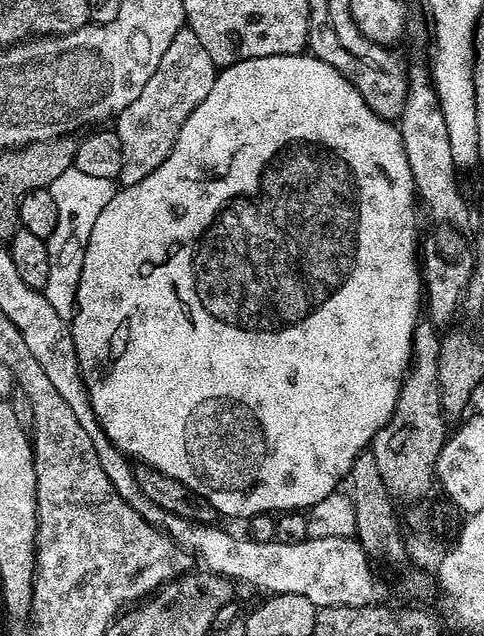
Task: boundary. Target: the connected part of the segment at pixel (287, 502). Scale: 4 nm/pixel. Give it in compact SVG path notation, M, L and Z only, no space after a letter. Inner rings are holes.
M302 54L302 55L300 55L300 56L272 56L272 57L271 57L271 58L251 58L251 59L250 59L250 60L244 60L244 61L243 61L243 62L239 62L239 63L238 63L238 64L232 64L232 66L231 66L231 67L230 67L230 68L222 68L222 69L220 69L220 71L218 71L218 73L217 73L217 77L216 77L216 78L215 78L215 82L214 82L214 83L213 83L213 85L212 85L212 86L211 86L211 94L207 94L207 98L203 98L203 102L199 102L199 106L195 106L195 110L191 110L191 114L190 114L190 115L189 115L189 117L188 117L188 118L187 118L187 122L183 122L183 130L179 130L179 138L178 138L178 139L177 139L177 141L176 141L176 142L175 142L175 146L174 146L174 147L173 147L173 149L172 149L172 150L171 150L171 154L170 154L170 155L169 155L169 157L168 157L168 158L167 158L167 159L166 159L166 160L165 160L165 161L164 161L164 162L163 162L163 163L162 163L162 164L160 164L160 165L159 165L159 167L158 167L158 168L157 168L157 169L155 169L155 171L153 171L153 172L152 172L152 173L151 173L151 174L147 174L147 178L143 178L143 182L139 182L139 183L138 183L138 184L131 184L131 185L128 185L128 187L126 187L126 188L125 188L125 189L124 189L124 190L121 190L121 191L118 191L118 192L117 192L117 193L116 193L116 195L115 195L115 196L114 196L114 197L113 197L113 200L112 200L112 201L111 201L111 202L110 202L110 204L109 204L109 205L107 205L107 207L106 207L106 208L105 208L105 209L104 209L104 210L103 210L103 212L102 212L102 213L101 213L101 214L99 214L99 218L97 218L97 219L96 219L96 221L95 221L95 226L94 226L94 229L93 229L93 231L92 231L92 232L91 232L91 236L90 236L90 238L89 238L89 240L88 240L88 241L87 241L87 242L86 242L86 250L85 250L85 257L84 257L84 258L83 258L83 266L82 266L82 274L81 274L81 276L79 276L79 284L78 284L78 290L77 290L77 304L76 304L76 312L75 312L75 314L74 314L74 316L73 316L73 318L72 318L72 321L71 321L71 329L72 329L72 333L73 333L73 338L74 338L74 346L75 346L75 350L76 350L76 351L77 351L77 352L78 352L78 362L79 362L79 366L80 366L80 367L81 367L81 372L82 372L82 378L83 378L83 382L84 382L84 383L85 383L85 384L87 384L87 385L88 385L88 389L89 389L89 396L90 396L90 404L91 404L91 406L92 406L92 407L93 407L93 410L94 410L94 414L95 414L95 415L96 415L96 416L97 416L97 418L98 418L98 422L99 422L99 423L100 423L100 424L101 424L101 426L102 426L102 430L104 430L104 431L105 431L105 434L106 434L106 436L107 436L107 438L108 438L108 439L109 439L109 440L110 440L110 441L111 441L111 443L113 443L113 446L114 446L114 448L116 448L116 449L117 449L117 451L118 451L118 453L121 453L121 454L124 454L124 455L125 455L125 456L126 456L126 457L129 457L129 458L132 458L132 459L133 459L133 460L134 460L134 461L136 461L136 460L135 460L135 459L137 459L137 460L141 460L141 461L137 461L137 462L140 462L140 463L141 463L141 464L142 464L142 465L145 465L145 466L148 466L148 467L150 467L150 468L153 468L153 469L154 469L154 471L156 471L156 472L161 472L161 473L162 473L162 475L164 475L164 476L166 476L166 477L167 477L167 478L169 478L169 479L171 479L171 480L177 480L177 481L178 481L178 483L180 483L180 484L182 484L182 485L183 485L183 486L187 486L187 487L188 487L188 488L189 488L189 489L190 489L190 490L191 490L191 491L192 491L192 492L194 492L194 493L195 493L195 495L197 495L197 496L199 496L199 497L201 497L201 499L202 499L202 500L205 500L205 501L207 501L207 503L209 503L209 505L211 505L211 507L212 507L212 508L213 508L213 509L214 509L214 510L216 510L216 511L217 511L217 512L218 512L218 513L219 513L219 514L220 514L220 515L221 515L221 516L222 516L222 517L224 517L224 516L245 516L245 517L244 517L244 518L252 518L252 517L255 517L255 516L260 516L260 515L262 515L262 514L273 514L273 513L277 513L277 514L284 514L284 513L287 513L287 512L291 512L291 511L294 511L294 510L312 510L312 509L313 509L313 508L314 508L314 506L316 506L316 504L317 504L317 503L319 503L319 502L323 502L323 500L324 500L324 499L325 499L325 498L327 498L327 497L328 497L328 496L329 496L329 495L331 495L331 494L333 494L333 493L336 493L336 492L337 492L337 491L338 491L338 488L339 488L339 486L337 486L337 483L339 483L339 482L340 482L340 480L341 480L341 479L343 479L343 481L344 481L344 480L345 480L345 479L346 479L346 477L348 477L348 476L349 476L349 475L350 475L350 472L351 472L351 470L352 470L352 466L353 466L353 464L354 464L354 463L355 463L355 461L356 461L356 459L357 459L357 458L359 458L359 456L360 456L360 455L361 455L361 454L362 454L362 452L364 452L364 451L366 451L366 449L368 449L368 448L369 448L369 447L370 447L370 445L372 445L372 443L373 443L373 439L375 439L375 437L377 437L377 433L378 433L378 432L380 432L380 431L381 431L381 429L382 429L382 428L384 428L384 427L385 427L385 425L386 425L386 424L388 424L388 422L389 422L389 419L390 419L390 418L392 418L392 417L393 417L393 411L394 411L394 410L395 410L395 406L396 406L396 405L397 405L397 400L398 400L398 399L399 399L399 398L400 398L400 396L401 396L401 384L402 384L402 383L403 383L403 382L404 382L404 380L405 380L405 375L406 375L406 373L407 373L407 372L408 372L408 371L409 371L409 369L410 369L410 367L411 367L411 361L412 361L412 358L413 358L413 332L414 332L414 330L415 330L415 329L416 329L416 326L417 326L417 324L418 324L418 323L419 323L419 317L420 317L420 316L421 316L421 315L419 315L419 314L420 314L420 312L421 312L421 314L422 314L422 312L423 312L423 281L422 281L422 269L421 269L421 268L420 268L420 267L419 267L419 239L418 239L418 240L417 240L417 212L416 212L416 210L415 210L415 209L413 209L413 200L414 200L414 202L415 202L415 191L414 191L414 185L413 185L413 178L412 178L412 174L411 174L411 167L410 167L410 166L409 166L409 165L408 165L408 162L407 162L407 154L405 154L405 153L404 153L404 144L403 144L403 142L402 142L402 141L401 141L401 133L400 133L400 131L399 131L399 130L398 130L398 127L397 127L397 126L396 126L396 125L395 125L395 124L394 124L394 123L391 123L391 122L390 122L390 121L388 121L388 120L385 120L385 119L383 119L383 117L381 117L381 116L379 116L379 115L377 115L377 114L375 114L375 113L374 113L374 112L373 112L373 111L371 111L371 109L369 109L369 100L368 100L368 99L366 99L366 97L364 97L364 98L363 98L363 97L361 97L361 94L360 94L360 92L359 92L359 91L361 91L361 90L360 90L360 89L359 89L359 88L358 88L358 87L357 87L357 86L356 86L356 85L353 85L353 84L352 84L352 82L350 82L350 80L348 80L348 79L347 79L347 77L345 77L345 76L344 76L344 75L343 75L343 74L339 74L339 73L338 73L338 72L337 72L337 71L335 71L335 69L334 69L334 68L332 68L332 67L331 67L331 66L327 66L327 64L326 64L326 63L325 63L325 62L319 62L319 61L318 61L318 60L316 60L316 58L314 58L314 56L311 56L311 55L308 55L308 54Z

